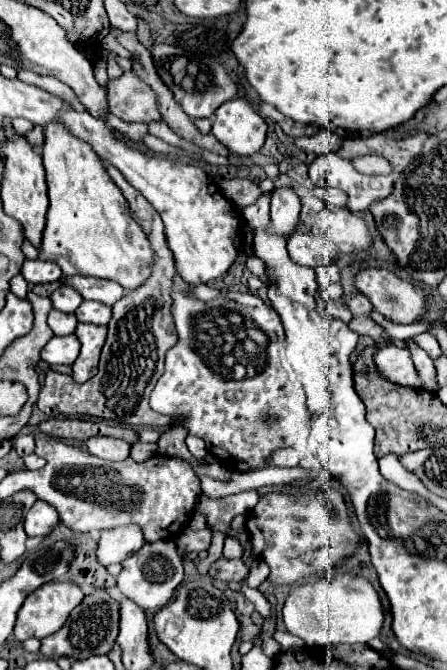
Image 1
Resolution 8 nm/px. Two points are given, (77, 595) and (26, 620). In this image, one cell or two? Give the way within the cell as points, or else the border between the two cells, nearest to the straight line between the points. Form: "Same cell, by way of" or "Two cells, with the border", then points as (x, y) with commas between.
Same cell, by way of (47, 620)

